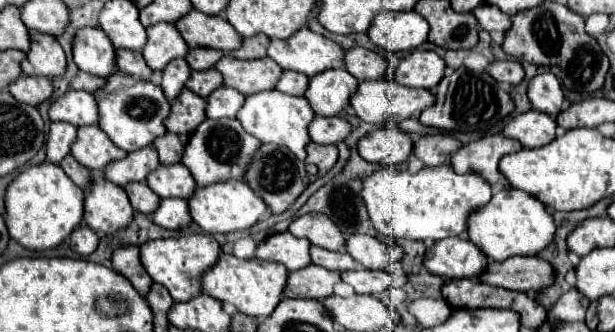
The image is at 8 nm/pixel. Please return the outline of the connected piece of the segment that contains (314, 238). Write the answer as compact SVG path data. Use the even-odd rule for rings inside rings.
M305 214L291 222L289 232L297 238L307 238L311 244L327 250L343 250L343 234L339 228L323 214Z

